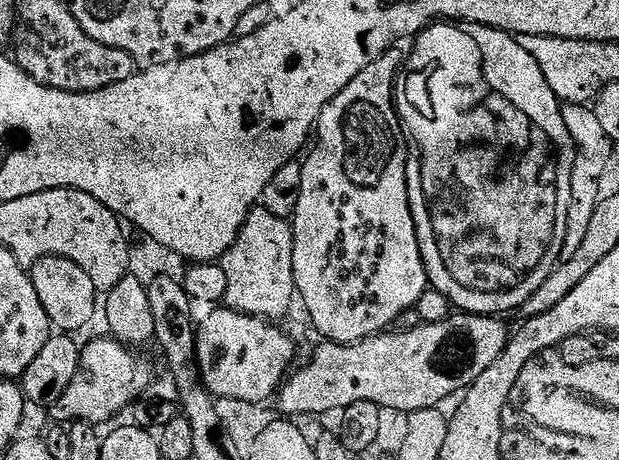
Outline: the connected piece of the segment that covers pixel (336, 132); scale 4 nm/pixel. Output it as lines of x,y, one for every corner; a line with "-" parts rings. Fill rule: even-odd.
399,49
387,51
373,65
369,65
319,115
317,134
313,139
313,146
306,152
307,160
302,160
303,172
301,173
300,200
293,216
293,230
295,233
295,248
293,249
293,273
295,274
295,290
298,298
303,299
303,307
311,318
311,323
323,334
324,340
333,343
359,343
371,335
382,335
388,329
394,328
395,323
406,311
410,312
421,301
421,293
429,290
427,270
421,257
421,249
417,241
417,229
413,221
413,213
409,205
407,192
407,145
403,133
403,125
399,121
399,113
395,106
393,92
397,86
397,76
405,63
404,52

